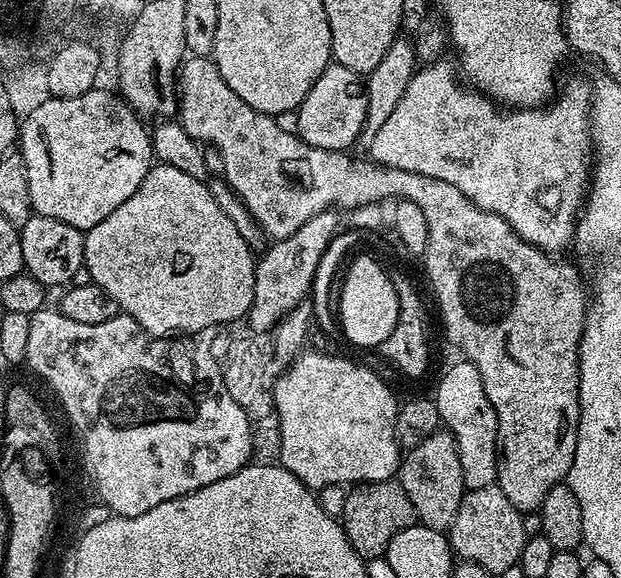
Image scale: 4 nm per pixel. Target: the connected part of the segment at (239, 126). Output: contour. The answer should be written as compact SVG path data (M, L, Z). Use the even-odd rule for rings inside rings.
M202 55L184 58L177 86L177 122L200 145L215 147L223 162L222 178L226 179L233 193L241 197L249 213L253 213L268 240L284 239L289 233L297 233L309 217L317 217L322 211L379 205L390 195L395 195L396 200L413 201L421 208L425 221L429 221L429 245L425 256L427 279L439 302L443 327L452 345L463 354L460 356L481 373L485 397L489 397L497 413L497 486L509 501L513 501L517 510L538 512L545 495L566 480L577 449L579 346L589 302L580 268L574 262L566 263L563 257L552 257L525 241L505 220L492 211L483 211L473 205L473 201L469 201L457 185L449 185L449 181L405 169L382 167L367 157L350 159L347 151L317 149L298 135L283 132L275 116L261 113L253 109L253 105L245 105L245 101L225 85L225 77L221 77L214 58Z

